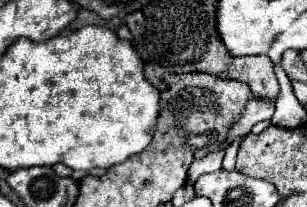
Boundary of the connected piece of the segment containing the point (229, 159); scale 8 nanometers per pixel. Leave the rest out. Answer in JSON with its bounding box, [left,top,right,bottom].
[224,137,242,171]

